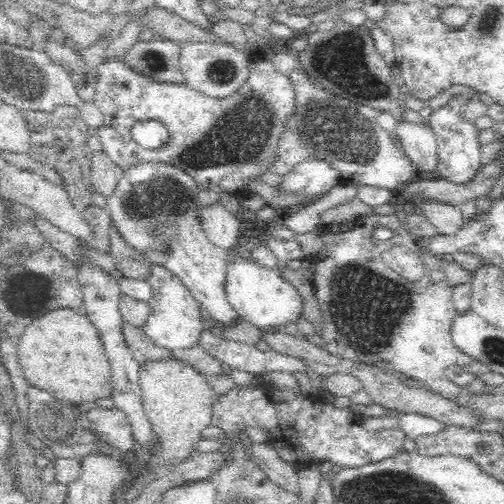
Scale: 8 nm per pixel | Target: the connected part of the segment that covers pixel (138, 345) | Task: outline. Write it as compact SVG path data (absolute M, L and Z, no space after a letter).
M125 322L123 326L124 336L134 358L140 367L148 366L148 363L158 361L179 361L176 351L162 348L149 339L142 329L130 326Z

